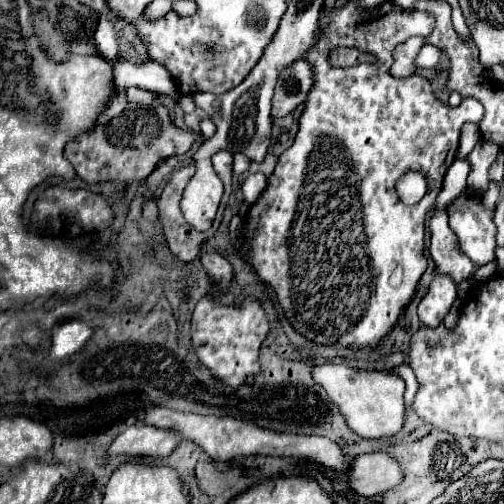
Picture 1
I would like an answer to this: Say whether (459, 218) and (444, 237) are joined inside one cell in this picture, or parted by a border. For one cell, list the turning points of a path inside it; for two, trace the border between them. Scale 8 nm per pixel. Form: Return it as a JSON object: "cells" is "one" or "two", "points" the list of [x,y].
{"cells":"two","points":[[446,208],[449,216],[449,225],[450,228],[454,231],[454,234],[456,234],[457,236],[457,241],[460,250],[476,266]]}

